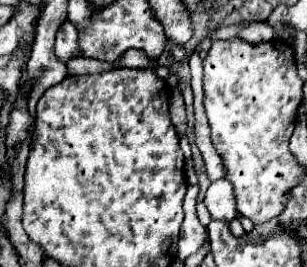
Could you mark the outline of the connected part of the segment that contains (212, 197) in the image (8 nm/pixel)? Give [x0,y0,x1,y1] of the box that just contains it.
[205,178,237,222]

